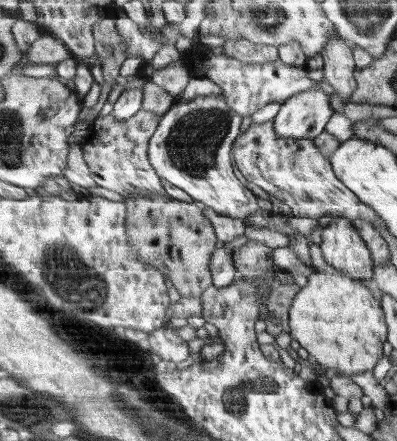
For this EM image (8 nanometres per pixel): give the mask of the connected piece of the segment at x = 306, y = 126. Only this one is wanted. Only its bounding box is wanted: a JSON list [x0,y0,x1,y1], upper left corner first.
[272,86,334,139]

